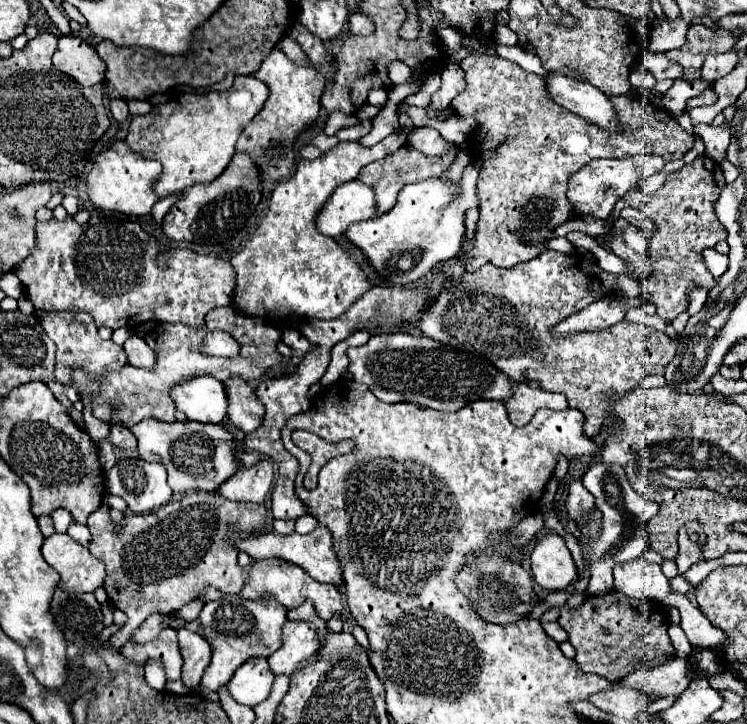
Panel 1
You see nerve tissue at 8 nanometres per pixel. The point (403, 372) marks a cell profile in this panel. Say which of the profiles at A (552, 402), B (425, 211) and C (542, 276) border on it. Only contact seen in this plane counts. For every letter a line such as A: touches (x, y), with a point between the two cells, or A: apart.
A: touches (511, 393)
B: apart
C: touches (473, 354)

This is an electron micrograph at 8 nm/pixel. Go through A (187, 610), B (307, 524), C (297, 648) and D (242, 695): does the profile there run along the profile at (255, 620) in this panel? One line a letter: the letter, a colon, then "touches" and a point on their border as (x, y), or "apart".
A: touches (200, 610)
B: apart
C: touches (280, 639)
D: touches (243, 663)

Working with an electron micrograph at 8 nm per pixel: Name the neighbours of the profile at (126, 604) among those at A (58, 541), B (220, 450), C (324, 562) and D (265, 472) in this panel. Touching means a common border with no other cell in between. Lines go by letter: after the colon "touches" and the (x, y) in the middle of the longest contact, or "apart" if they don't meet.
A: touches (100, 561)
B: touches (199, 490)
C: touches (241, 533)
D: touches (237, 500)

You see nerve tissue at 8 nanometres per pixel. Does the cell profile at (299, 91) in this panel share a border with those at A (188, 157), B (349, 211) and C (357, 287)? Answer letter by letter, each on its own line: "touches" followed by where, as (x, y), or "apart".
A: touches (257, 113)
B: apart
C: touches (291, 175)

